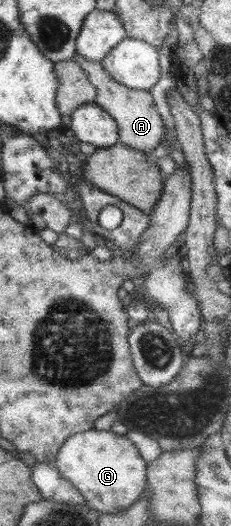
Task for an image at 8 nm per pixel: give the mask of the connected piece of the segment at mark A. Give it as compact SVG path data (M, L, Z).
M78 54L75 59L88 71L92 82L98 87L99 97L97 103L110 112L112 116L115 116L119 122L121 142L124 145L150 155L152 150L156 150L158 146L164 144L167 132L166 124L164 124L162 114L158 112L158 104L156 104L156 100L154 100L154 96L150 91L136 90L122 82L118 82L118 80L112 78L112 74L108 72L103 63L88 60L82 54Z

